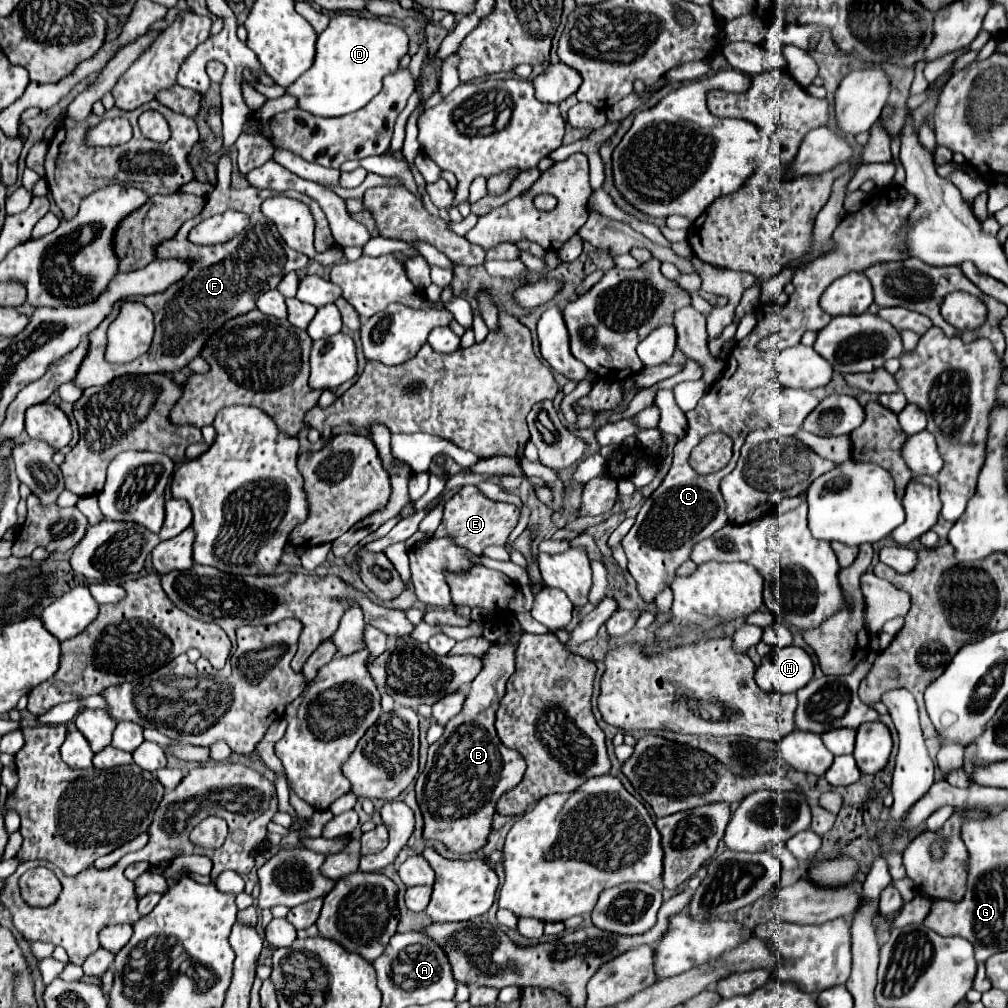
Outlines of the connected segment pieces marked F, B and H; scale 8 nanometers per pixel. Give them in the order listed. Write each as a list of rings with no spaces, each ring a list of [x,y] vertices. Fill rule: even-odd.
[[[224,154],[218,162],[218,184],[212,190],[212,194],[206,198],[204,210],[198,216],[186,220],[182,224],[182,228],[178,230],[178,234],[174,234],[172,238],[154,246],[156,258],[190,260],[190,268],[184,278],[174,282],[164,292],[146,296],[146,306],[150,306],[150,310],[154,312],[154,322],[156,322],[156,332],[154,332],[150,350],[142,358],[138,358],[130,364],[108,364],[104,360],[106,328],[108,328],[110,320],[114,320],[114,316],[118,314],[118,308],[114,306],[112,314],[106,316],[100,322],[100,326],[88,334],[90,346],[88,346],[86,358],[82,360],[78,374],[74,378],[74,384],[80,390],[110,384],[112,380],[126,376],[126,374],[170,374],[170,372],[186,368],[194,358],[198,358],[202,354],[202,348],[206,346],[206,342],[218,328],[222,328],[228,320],[254,310],[256,298],[262,292],[266,292],[268,288],[274,290],[288,270],[300,270],[300,268],[308,266],[310,258],[306,254],[300,254],[300,252],[292,250],[290,246],[286,246],[282,236],[278,234],[274,222],[266,220],[264,214],[262,214],[262,228],[260,228],[260,204],[266,198],[274,196],[274,192],[258,190],[258,188],[236,190],[230,184],[230,174],[232,174],[232,160],[230,160],[230,154]],[[230,208],[246,212],[250,216],[254,244],[244,242],[248,230],[242,232],[240,236],[236,236],[234,240],[230,240],[226,244],[218,244],[218,246],[196,246],[196,244],[188,242],[186,236],[194,224],[200,224],[200,220],[206,220],[214,214],[220,214],[222,210],[230,210]]]
[[[494,644],[484,658],[482,672],[468,688],[460,714],[446,724],[442,738],[430,746],[426,770],[416,780],[416,798],[424,814],[424,838],[440,840],[454,852],[474,852],[486,844],[496,800],[512,790],[526,770],[524,758],[516,750],[508,750],[494,728],[496,710],[512,672],[514,648]]]
[[[798,646],[776,648],[762,658],[756,670],[756,684],[766,692],[796,692],[814,676],[814,664],[806,650]]]

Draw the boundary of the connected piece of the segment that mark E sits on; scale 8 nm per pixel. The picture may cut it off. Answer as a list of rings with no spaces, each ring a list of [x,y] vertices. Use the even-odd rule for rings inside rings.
[[[464,486],[460,492],[450,496],[444,502],[444,516],[434,536],[452,536],[466,548],[470,548],[474,554],[482,554],[486,546],[504,546],[508,534],[518,522],[518,508],[510,506],[506,502],[494,502],[486,498],[476,486]]]

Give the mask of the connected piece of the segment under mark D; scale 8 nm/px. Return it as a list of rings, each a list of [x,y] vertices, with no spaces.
[[[340,12],[318,36],[312,68],[286,90],[296,96],[298,106],[310,114],[326,118],[344,116],[360,110],[382,90],[382,78],[398,70],[404,54],[408,54],[408,36],[400,26]]]

